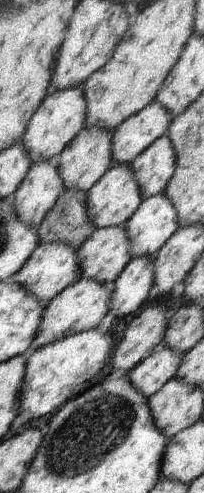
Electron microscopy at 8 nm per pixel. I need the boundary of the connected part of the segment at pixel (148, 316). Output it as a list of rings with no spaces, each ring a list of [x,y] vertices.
[[[151,306],[135,316],[114,348],[108,366],[112,370],[129,372],[146,360],[164,341],[168,322],[165,317],[169,314],[169,308]]]

